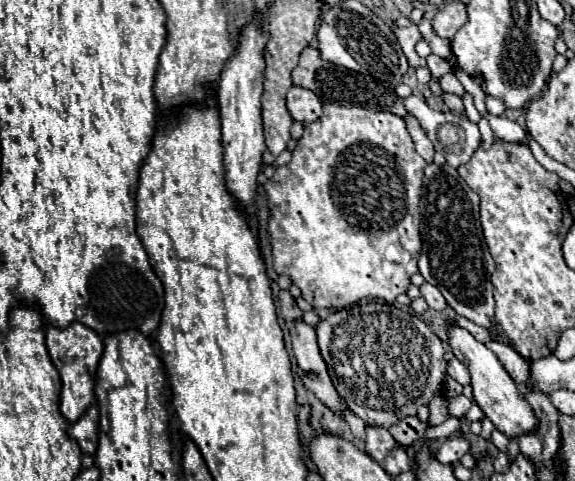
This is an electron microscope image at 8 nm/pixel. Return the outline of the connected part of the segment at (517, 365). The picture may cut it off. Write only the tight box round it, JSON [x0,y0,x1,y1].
[485,340,529,386]

